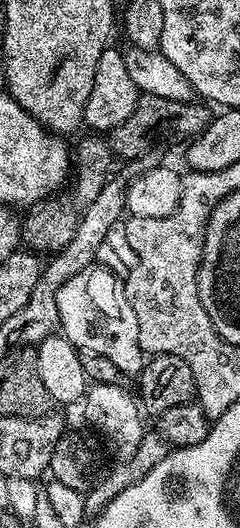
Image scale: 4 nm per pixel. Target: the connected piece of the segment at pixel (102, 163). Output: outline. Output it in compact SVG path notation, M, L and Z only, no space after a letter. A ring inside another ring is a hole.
M88 133L85 136L85 139L77 141L76 147L74 143L74 170L71 172L67 186L59 193L45 199L43 203L27 208L23 216L20 224L20 241L29 251L55 253L63 251L66 245L70 245L90 201L94 201L94 197L102 193L102 189L113 174L114 156L107 138L100 133Z

